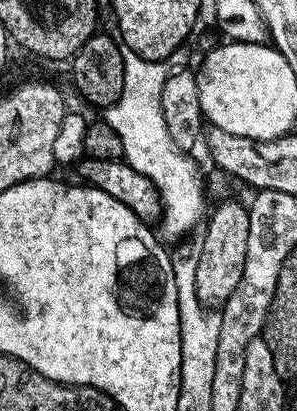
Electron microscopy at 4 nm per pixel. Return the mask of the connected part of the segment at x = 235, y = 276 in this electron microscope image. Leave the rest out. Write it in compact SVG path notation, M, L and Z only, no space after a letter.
M223 199L218 202L216 209L210 210L206 218L205 226L207 230L203 233L203 242L197 248L197 295L200 301L208 307L221 307L237 291L237 283L241 283L241 271L245 271L245 251L249 251L249 215L247 214L248 206L239 201L227 201Z

